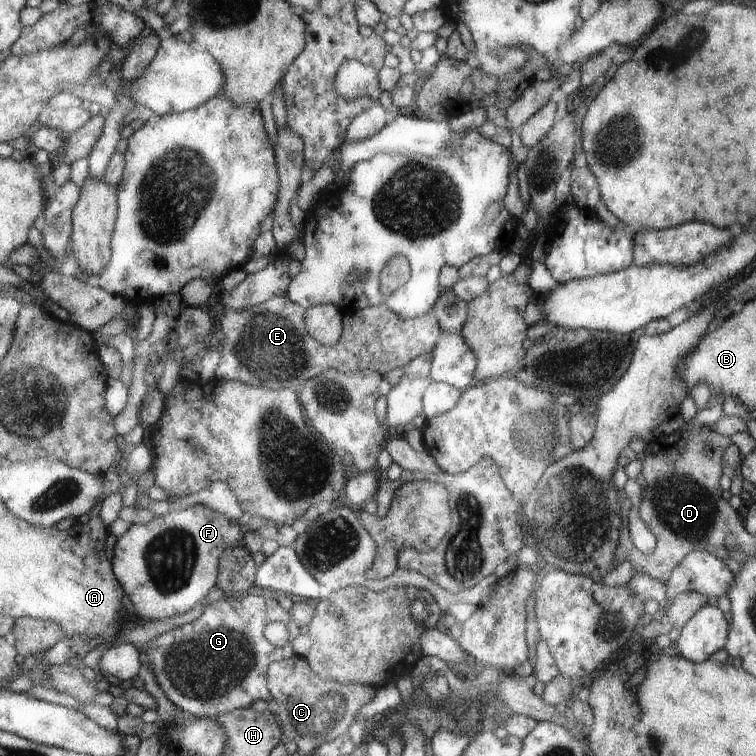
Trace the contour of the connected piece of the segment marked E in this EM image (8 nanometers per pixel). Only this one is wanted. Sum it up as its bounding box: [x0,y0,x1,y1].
[215,297,439,393]

